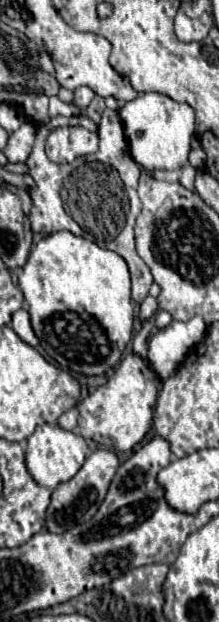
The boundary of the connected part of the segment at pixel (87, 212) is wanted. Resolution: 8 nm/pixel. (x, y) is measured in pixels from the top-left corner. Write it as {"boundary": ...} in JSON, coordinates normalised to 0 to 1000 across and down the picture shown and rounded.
{"boundary":[[[479,175],[447,211],[452,236],[443,246],[342,256],[342,262],[242,262],[205,249],[205,201],[169,204],[169,223],[132,256],[114,259],[132,268],[132,281],[160,291],[160,301],[132,304],[151,333],[132,344],[137,363],[160,375],[233,378],[260,371],[324,371],[379,384],[434,387],[470,400],[507,400],[543,407],[598,439],[607,481],[644,487],[680,474],[680,461],[699,455],[680,429],[616,404],[607,362],[616,349],[644,339],[644,323],[626,317],[626,291],[644,281],[635,265],[589,249],[589,236],[562,217],[562,198],[543,182],[516,175]]]}

